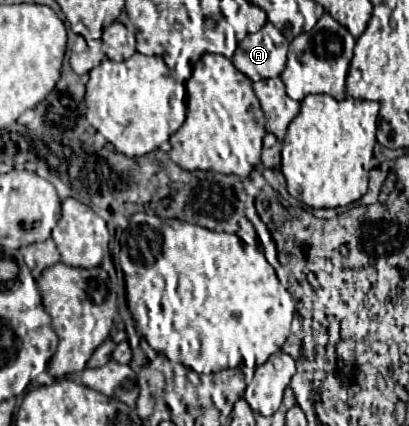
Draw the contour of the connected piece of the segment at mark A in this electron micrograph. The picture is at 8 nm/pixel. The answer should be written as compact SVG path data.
M270 22L262 32L248 34L236 48L232 62L250 80L276 78L286 66L290 42Z

